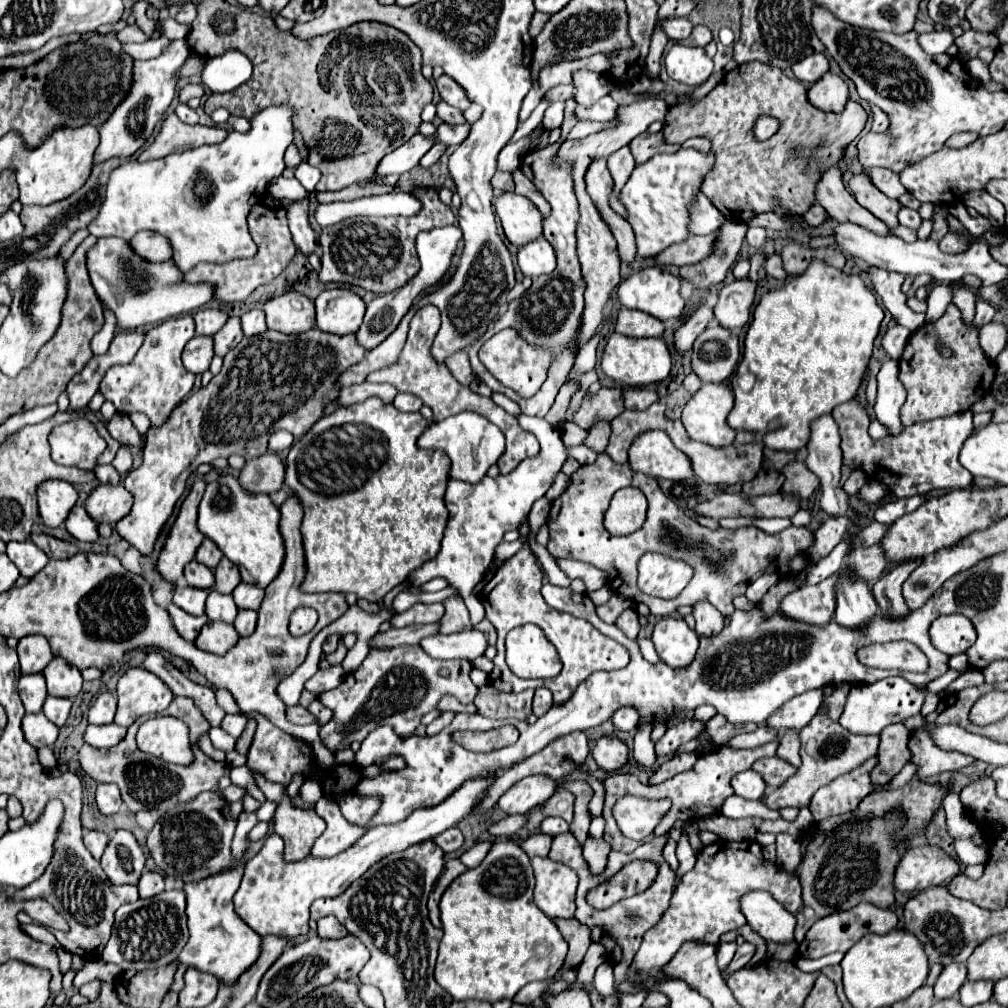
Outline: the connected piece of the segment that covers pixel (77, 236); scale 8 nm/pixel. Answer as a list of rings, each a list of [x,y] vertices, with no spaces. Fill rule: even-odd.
[[[81,229],[75,232],[73,236],[70,238],[70,240],[63,245],[63,247],[60,250],[60,256],[64,259],[69,259],[70,256],[73,254],[77,246],[87,237],[89,236],[88,229]]]

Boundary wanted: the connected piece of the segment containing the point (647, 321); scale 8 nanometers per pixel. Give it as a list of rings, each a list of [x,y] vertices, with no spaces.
[[[623,308],[617,318],[615,332],[633,336],[633,338],[645,338],[645,336],[661,336],[663,334],[663,322],[657,320],[651,314],[645,314],[641,310],[627,310]]]

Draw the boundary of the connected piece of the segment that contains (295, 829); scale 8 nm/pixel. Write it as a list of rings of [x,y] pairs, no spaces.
[[[257,774],[255,780],[265,798],[277,802],[277,810],[273,814],[273,830],[285,840],[285,860],[303,860],[305,856],[309,856],[313,842],[323,834],[325,820],[313,808],[293,808],[281,784],[269,784]]]

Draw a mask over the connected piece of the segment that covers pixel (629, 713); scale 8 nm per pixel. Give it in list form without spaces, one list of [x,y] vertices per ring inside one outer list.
[[[619,708],[613,718],[611,718],[613,726],[621,732],[631,732],[637,724],[637,712],[633,712],[633,708]]]

